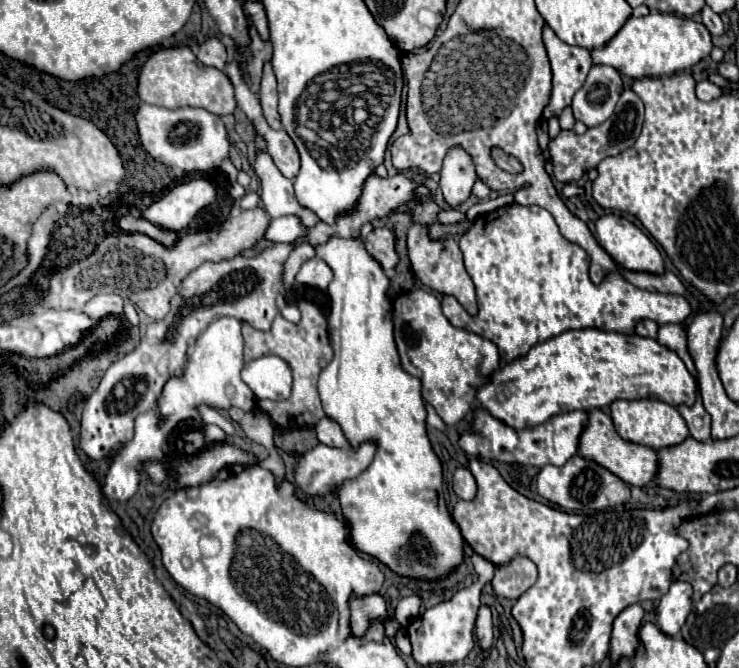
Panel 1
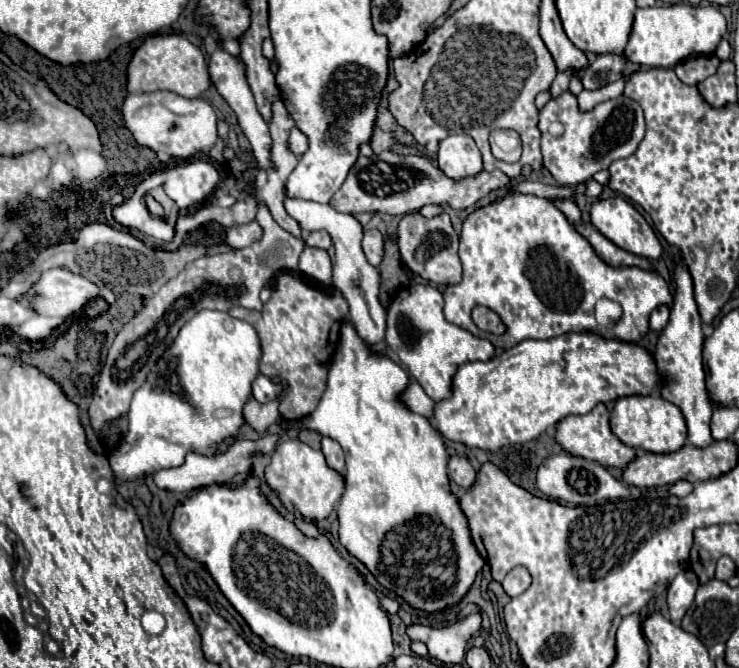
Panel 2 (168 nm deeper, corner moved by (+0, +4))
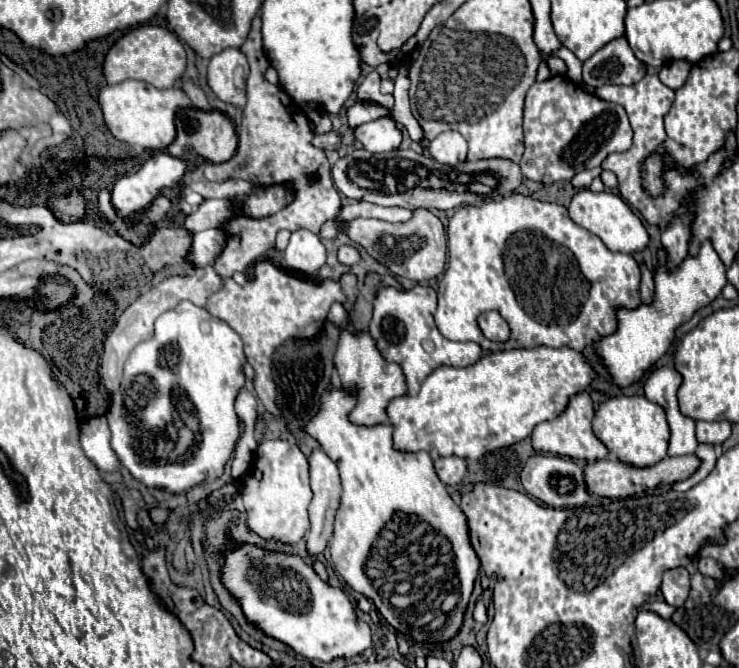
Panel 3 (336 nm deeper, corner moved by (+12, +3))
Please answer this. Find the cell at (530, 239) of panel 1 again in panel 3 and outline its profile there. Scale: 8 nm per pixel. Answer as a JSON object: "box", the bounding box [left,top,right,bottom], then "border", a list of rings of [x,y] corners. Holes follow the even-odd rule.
{"box":[434,193,640,351],"border":[[[516,193],[516,195],[504,197],[500,201],[488,201],[488,203],[480,205],[480,207],[472,207],[472,205],[460,207],[454,213],[454,217],[450,219],[450,225],[448,225],[448,265],[446,265],[442,281],[438,283],[438,311],[436,311],[434,317],[436,317],[438,331],[446,339],[452,339],[452,341],[474,341],[482,349],[488,349],[488,351],[534,349],[534,347],[540,347],[540,345],[556,347],[556,349],[558,347],[570,347],[574,351],[582,351],[586,345],[592,345],[596,339],[616,331],[616,313],[614,313],[616,307],[638,307],[640,305],[640,291],[638,291],[638,287],[640,287],[640,267],[638,267],[638,263],[634,261],[632,255],[610,251],[596,235],[592,235],[590,231],[578,227],[570,219],[566,207],[556,205],[556,203],[542,203],[542,201],[536,201],[536,199],[528,197],[528,195]],[[470,309],[496,309],[506,319],[506,323],[510,325],[510,339],[506,343],[494,343],[494,341],[486,339],[484,333],[478,327],[478,315],[472,315]],[[526,309],[536,309],[536,319]]]}

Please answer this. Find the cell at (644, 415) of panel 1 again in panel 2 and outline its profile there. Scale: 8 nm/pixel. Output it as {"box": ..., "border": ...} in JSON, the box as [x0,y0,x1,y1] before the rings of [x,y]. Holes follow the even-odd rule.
{"box":[610,396,688,454],"border":[[[660,396],[618,398],[610,414],[610,428],[624,444],[636,450],[646,450],[646,452],[656,452],[656,454],[676,452],[680,446],[686,444],[686,436],[688,436],[686,422],[680,408],[672,406],[672,402],[664,402],[664,398]]]}

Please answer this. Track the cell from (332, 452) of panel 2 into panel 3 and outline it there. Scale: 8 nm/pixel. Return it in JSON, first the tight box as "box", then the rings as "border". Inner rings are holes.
{"box":[306,449,340,557],"border":[[[316,449],[310,457],[310,487],[312,487],[312,503],[310,503],[310,531],[306,535],[306,551],[310,557],[318,557],[324,553],[328,541],[332,539],[332,527],[334,527],[334,515],[340,505],[340,477],[338,477],[338,467],[336,463],[322,451]]]}

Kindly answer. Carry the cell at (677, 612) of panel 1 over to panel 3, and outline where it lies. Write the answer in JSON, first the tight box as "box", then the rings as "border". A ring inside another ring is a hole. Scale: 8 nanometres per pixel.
{"box":[662,567,690,607],"border":[[[676,567],[664,573],[664,581],[662,581],[662,593],[666,603],[674,605],[674,607],[682,607],[688,593],[690,593],[690,573],[684,567]]]}

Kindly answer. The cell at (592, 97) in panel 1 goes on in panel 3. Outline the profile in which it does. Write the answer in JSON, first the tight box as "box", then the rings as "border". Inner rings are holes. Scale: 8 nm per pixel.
{"box":[582,35,646,87],"border":[[[622,35],[604,45],[584,63],[582,79],[590,87],[602,87],[606,83],[632,85],[640,81],[646,71],[646,65],[636,59],[626,37]]]}

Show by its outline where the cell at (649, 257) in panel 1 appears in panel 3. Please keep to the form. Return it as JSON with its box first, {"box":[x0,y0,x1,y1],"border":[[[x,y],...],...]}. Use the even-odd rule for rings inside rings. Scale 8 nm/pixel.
{"box":[568,189,648,253],"border":[[[580,189],[572,197],[572,201],[568,205],[568,213],[570,213],[570,219],[576,225],[580,225],[580,227],[588,229],[590,233],[598,235],[610,251],[636,253],[636,251],[642,251],[648,243],[648,233],[646,233],[642,221],[638,219],[638,215],[628,207],[628,203],[620,195],[614,195],[614,193],[608,193],[608,191],[592,193],[590,189]]]}

